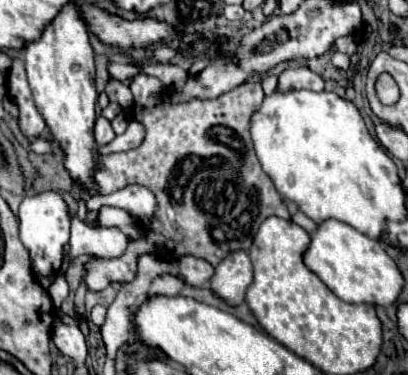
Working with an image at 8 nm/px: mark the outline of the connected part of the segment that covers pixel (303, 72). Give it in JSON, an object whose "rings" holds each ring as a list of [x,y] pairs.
{"rings":[[[291,67],[291,69],[285,69],[281,75],[279,75],[279,85],[277,85],[281,91],[287,91],[287,89],[311,89],[311,91],[321,91],[325,87],[325,79],[311,71],[309,67]]]}

